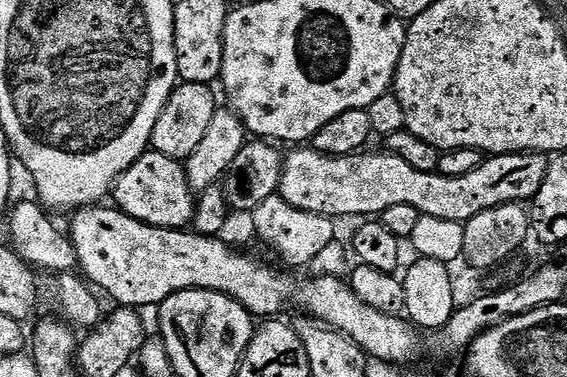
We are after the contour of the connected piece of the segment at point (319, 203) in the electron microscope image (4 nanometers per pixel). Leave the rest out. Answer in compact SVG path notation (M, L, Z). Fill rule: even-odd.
M310 146L296 147L286 153L278 195L297 210L332 218L379 218L389 206L413 206L420 216L465 222L481 214L481 210L493 210L493 206L534 200L537 190L541 190L541 182L545 182L549 163L546 155L537 152L506 152L503 156L488 155L469 174L440 176L413 170L405 158L389 151L371 151L353 156L326 156Z

